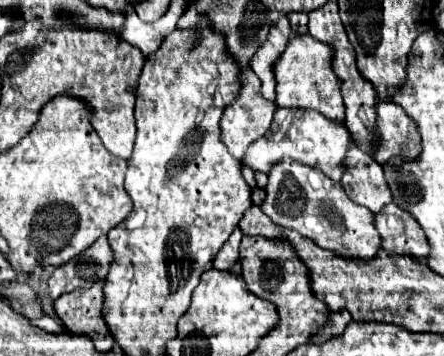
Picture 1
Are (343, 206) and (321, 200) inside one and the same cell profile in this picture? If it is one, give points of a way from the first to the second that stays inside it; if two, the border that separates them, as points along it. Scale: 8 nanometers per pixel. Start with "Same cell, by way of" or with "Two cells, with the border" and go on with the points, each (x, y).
Same cell, by way of (331, 211)

